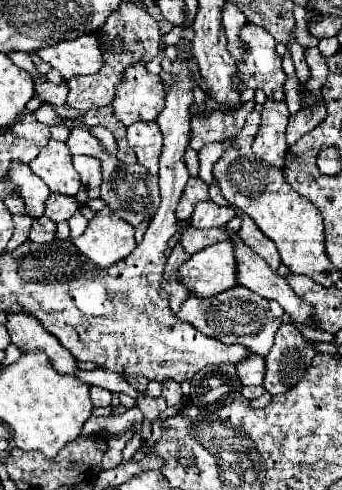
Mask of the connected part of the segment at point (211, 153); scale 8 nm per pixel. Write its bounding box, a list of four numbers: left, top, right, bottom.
[198,139,230,183]

